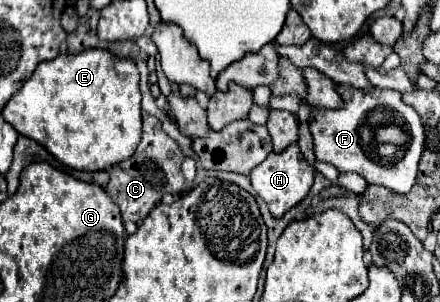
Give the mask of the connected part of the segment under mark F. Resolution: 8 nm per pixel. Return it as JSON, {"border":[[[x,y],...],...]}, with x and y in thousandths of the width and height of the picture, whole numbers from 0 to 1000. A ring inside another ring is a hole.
{"border":[[[764,278],[764,298],[782,331],[777,358],[718,358],[709,371],[714,391],[705,391],[718,530],[764,550],[768,570],[809,570],[832,589],[836,609],[859,609],[891,636],[923,642],[945,603],[950,536],[964,497],[964,417],[950,371],[918,344],[900,298],[818,298],[777,278]],[[836,444],[850,457],[841,483]]]}

